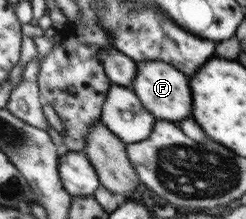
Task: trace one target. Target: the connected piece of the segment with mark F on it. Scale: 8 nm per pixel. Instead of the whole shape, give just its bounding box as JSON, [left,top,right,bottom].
[131,60,193,123]

